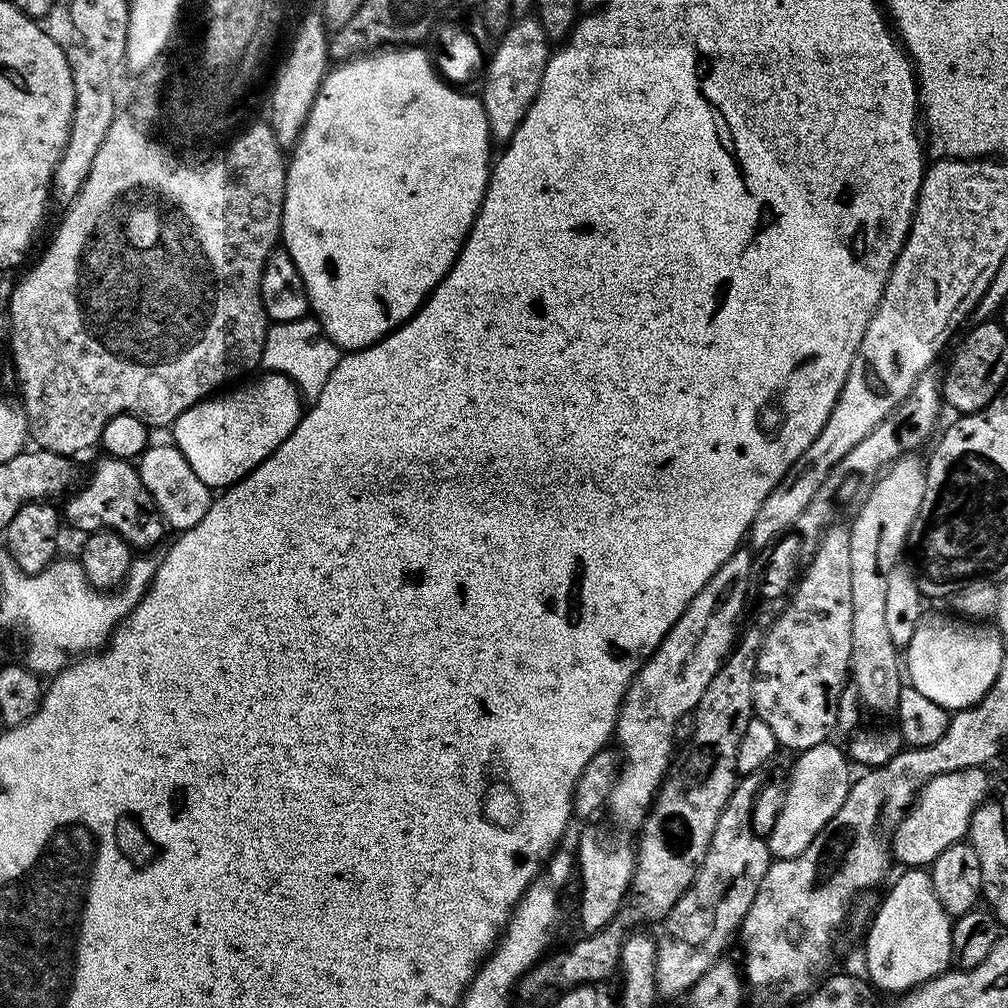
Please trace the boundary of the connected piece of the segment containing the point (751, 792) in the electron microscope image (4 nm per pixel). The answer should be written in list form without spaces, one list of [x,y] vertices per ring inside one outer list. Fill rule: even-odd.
[[[763,775],[740,776],[714,829],[713,840],[700,864],[696,880],[662,921],[664,933],[656,940],[656,995],[661,1001],[683,997],[725,955],[732,935],[741,931],[758,882],[770,863],[768,841],[752,825],[752,807],[763,786]]]

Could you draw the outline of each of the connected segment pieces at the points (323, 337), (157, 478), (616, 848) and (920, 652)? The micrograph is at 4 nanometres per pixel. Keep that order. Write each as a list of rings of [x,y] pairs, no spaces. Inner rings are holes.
[[[305,318],[294,322],[273,323],[269,327],[262,364],[267,371],[277,372],[293,380],[301,397],[311,402],[318,398],[318,394],[322,394],[322,386],[326,386],[326,378],[330,378],[334,366],[338,366],[341,355],[341,349],[324,333],[319,320]]]
[[[153,443],[145,448],[143,454],[138,457],[138,471],[142,486],[150,490],[150,498],[154,498],[165,525],[169,529],[176,528],[177,533],[182,533],[188,528],[198,526],[198,522],[206,518],[206,510],[212,504],[214,492],[205,486],[198,474],[194,474],[194,470],[190,470],[190,462],[186,462],[175,443],[167,443]]]
[[[588,828],[580,836],[580,849],[574,852],[578,861],[578,880],[580,876],[580,928],[581,933],[600,932],[610,922],[614,922],[616,915],[624,906],[625,899],[632,887],[632,875],[636,869],[636,849],[624,840],[612,840],[612,836],[604,828]]]
[[[925,615],[918,630],[914,630],[914,638],[910,638],[906,649],[906,676],[912,679],[909,680],[911,687],[926,694],[926,698],[931,698],[933,702],[938,702],[938,706],[949,710],[971,708],[977,704],[998,678],[998,670],[1006,658],[1006,644],[995,627],[983,628],[985,625],[980,622],[960,623],[964,624],[955,624],[948,616]]]

